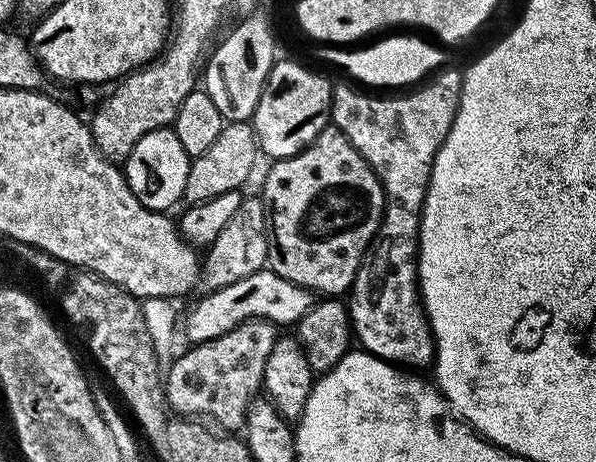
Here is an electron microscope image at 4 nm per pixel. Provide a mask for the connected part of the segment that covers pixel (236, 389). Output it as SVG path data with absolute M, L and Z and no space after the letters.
M252 321L237 325L237 329L216 339L188 346L165 373L168 408L179 417L208 415L216 428L227 433L242 432L252 402L263 386L265 361L269 358L276 338L276 324Z

